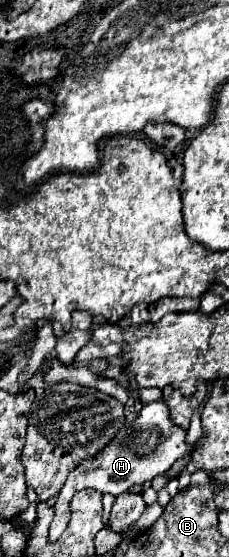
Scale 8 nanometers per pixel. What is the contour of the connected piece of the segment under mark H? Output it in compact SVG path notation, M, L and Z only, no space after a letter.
M165 401L145 405L141 409L139 417L133 423L123 425L117 431L117 435L113 437L113 441L97 457L93 457L93 461L87 459L69 473L69 477L61 489L61 495L55 503L55 519L51 523L49 539L55 541L65 531L69 517L71 517L69 505L71 505L71 499L77 491L91 487L91 489L97 489L101 493L121 495L121 493L129 491L129 487L133 487L133 485L143 485L147 481L153 481L153 477L167 473L169 467L177 459L181 459L183 455L187 455L191 451L193 451L191 445L185 443L185 431L171 423L169 409L167 409Z

